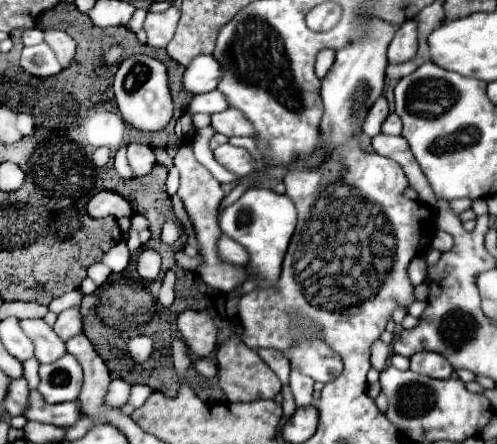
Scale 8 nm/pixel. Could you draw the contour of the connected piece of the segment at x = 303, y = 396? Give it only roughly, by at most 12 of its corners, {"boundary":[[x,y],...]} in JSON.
{"boundary":[[290,372],[290,390],[298,408],[314,404],[312,378]]}

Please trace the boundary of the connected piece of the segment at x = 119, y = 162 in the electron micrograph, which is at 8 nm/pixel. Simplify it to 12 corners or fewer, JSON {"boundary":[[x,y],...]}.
{"boundary":[[126,146],[116,152],[114,168],[120,178],[134,178],[126,160]]}

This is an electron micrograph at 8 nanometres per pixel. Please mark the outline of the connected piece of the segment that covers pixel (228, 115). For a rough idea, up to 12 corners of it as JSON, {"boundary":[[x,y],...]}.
{"boundary":[[236,108],[212,116],[224,136],[256,136],[254,126]]}

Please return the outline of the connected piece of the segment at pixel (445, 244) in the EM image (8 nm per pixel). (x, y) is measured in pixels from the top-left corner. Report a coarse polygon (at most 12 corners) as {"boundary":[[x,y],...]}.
{"boundary":[[436,230],[432,246],[440,252],[454,248],[454,238],[448,232]]}

